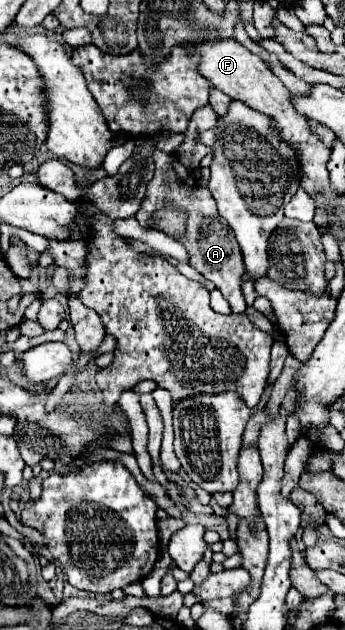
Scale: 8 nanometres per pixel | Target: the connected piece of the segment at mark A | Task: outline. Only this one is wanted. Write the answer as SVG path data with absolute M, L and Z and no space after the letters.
M155 150L153 162L155 162L155 176L147 184L147 194L137 212L137 220L141 222L141 226L147 226L155 208L159 208L165 200L173 200L175 206L187 210L187 214L189 214L187 216L187 238L181 242L191 256L191 266L221 290L223 298L231 306L231 312L245 312L247 304L245 304L245 298L241 292L241 282L243 282L241 276L245 272L245 266L243 266L241 250L239 250L239 244L235 242L235 234L231 234L231 228L227 226L227 222L223 222L223 218L219 218L217 202L211 196L209 188L201 186L195 180L195 176L179 162L179 158L175 154Z

